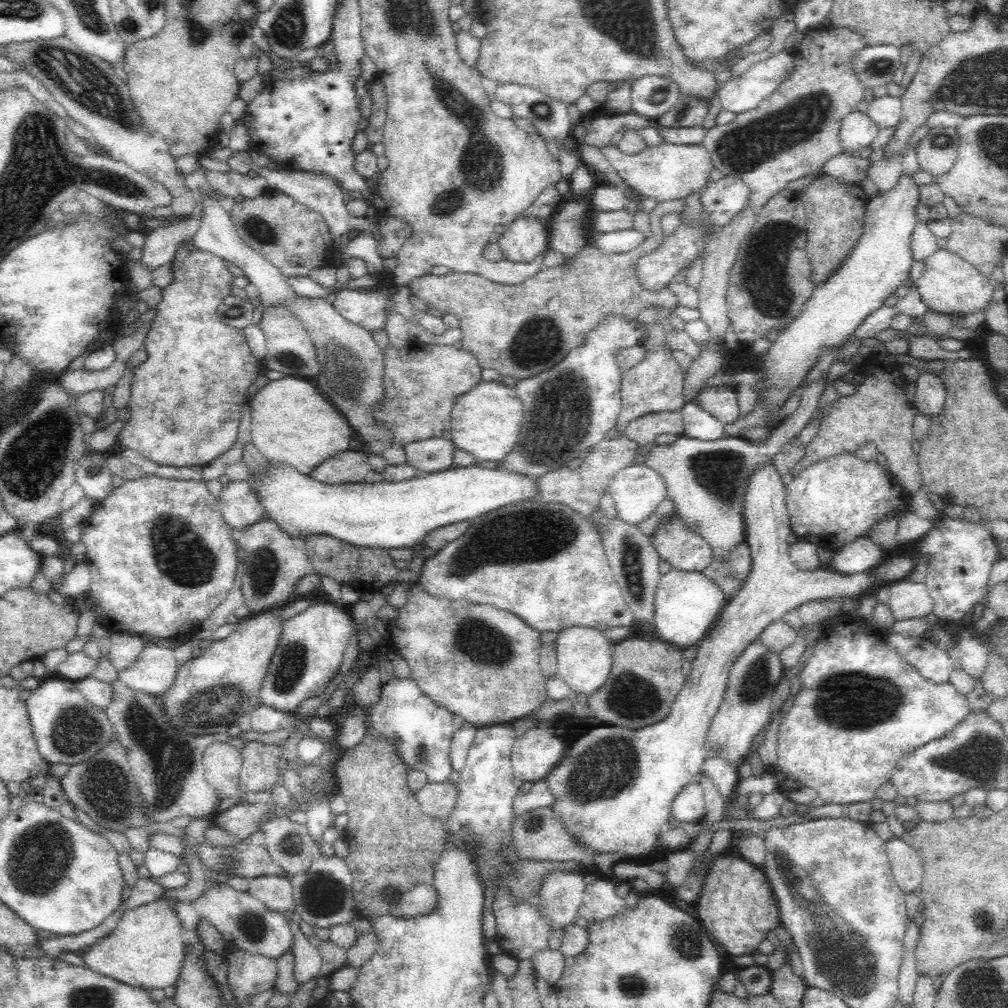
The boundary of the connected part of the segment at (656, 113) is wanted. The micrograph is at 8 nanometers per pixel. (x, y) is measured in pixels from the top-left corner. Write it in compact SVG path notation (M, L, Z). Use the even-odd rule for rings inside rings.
M647 75L633 82L631 86L632 110L642 118L657 120L661 114L668 112L681 96L676 82L657 75Z

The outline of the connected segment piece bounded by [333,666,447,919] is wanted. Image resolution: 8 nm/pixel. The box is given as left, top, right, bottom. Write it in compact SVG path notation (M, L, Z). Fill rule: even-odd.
M372 666L349 688L354 694L356 706L365 714L365 735L361 742L343 752L333 768L339 793L346 799L346 814L349 818L345 828L345 840L349 854L343 863L353 876L352 894L359 916L366 918L392 915L409 919L431 913L437 903L437 892L433 876L436 861L445 847L447 832L440 819L423 813L415 793L408 788L409 767L403 762L398 747L392 739L372 735L368 708L380 700L382 680L376 666ZM408 882L408 900L406 888L400 894L396 906L386 898L386 886L404 886Z

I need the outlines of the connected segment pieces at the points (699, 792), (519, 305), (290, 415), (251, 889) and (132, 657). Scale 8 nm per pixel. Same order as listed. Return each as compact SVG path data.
M698 780L689 782L674 798L671 816L678 822L698 822L705 811L703 788Z
M686 199L664 200L658 202L649 213L651 235L644 239L634 250L627 253L608 254L588 246L580 249L579 253L570 260L569 265L542 266L534 275L526 278L524 282L509 286L508 284L497 284L474 273L449 272L445 275L437 276L431 273L419 276L406 286L412 295L424 300L429 307L437 308L442 313L452 313L458 317L459 328L463 337L460 340L464 350L472 353L478 359L480 366L496 370L501 376L512 376L518 380L530 378L550 370L558 362L566 358L566 354L580 346L584 338L596 330L596 326L606 318L606 316L621 316L632 320L650 305L657 304L662 309L676 309L679 306L678 297L672 293L670 288L664 288L658 293L652 293L644 287L640 287L638 277L634 272L634 263L638 257L655 251L657 246L663 242L661 221L662 216L669 213L680 213L684 210Z
M283 377L268 381L249 405L251 443L272 465L292 464L294 469L308 475L327 458L348 450L354 433L352 427L336 406L308 380Z
M258 876L249 879L246 894L278 912L293 908L293 886L289 879L282 876Z
M113 632L108 657L116 671L126 670L136 662L145 643L138 636L125 632Z

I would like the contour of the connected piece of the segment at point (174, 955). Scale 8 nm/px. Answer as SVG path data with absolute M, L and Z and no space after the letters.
M162 897L161 899L138 906L138 908L128 909L118 920L116 928L100 938L92 948L86 952L78 954L83 957L88 969L99 974L114 978L119 982L146 990L164 989L168 986L176 986L179 980L186 950L187 935L182 930L182 921L178 913L174 911L174 906L180 902L176 897Z

